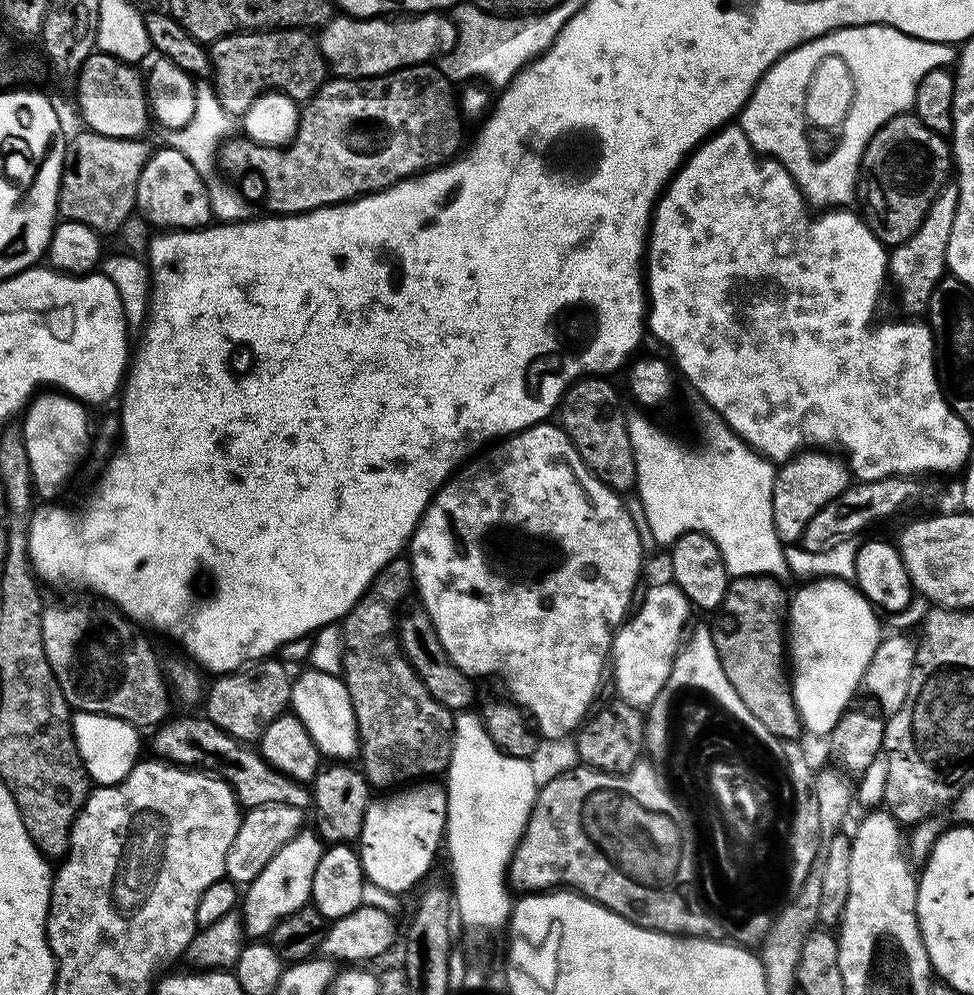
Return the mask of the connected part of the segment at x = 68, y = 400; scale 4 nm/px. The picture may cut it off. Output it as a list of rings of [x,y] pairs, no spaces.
[[[44,390],[33,395],[22,412],[22,434],[26,446],[26,458],[30,462],[30,474],[34,492],[41,501],[56,502],[61,498],[64,483],[76,472],[80,459],[92,444],[92,428],[88,425],[88,412],[83,400],[77,400],[66,392]]]

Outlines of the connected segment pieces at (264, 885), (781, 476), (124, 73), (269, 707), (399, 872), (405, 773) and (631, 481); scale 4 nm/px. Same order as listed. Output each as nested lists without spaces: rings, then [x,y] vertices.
[[[301,830],[296,836],[290,838],[288,842],[265,864],[265,868],[251,880],[247,885],[248,893],[243,893],[242,906],[244,902],[244,912],[242,911],[242,928],[249,937],[264,938],[275,928],[276,923],[301,911],[311,901],[312,898],[312,878],[314,876],[314,866],[318,866],[318,858],[324,853],[325,845],[315,831]]]
[[[804,450],[779,465],[772,491],[772,513],[774,530],[785,545],[795,540],[797,543],[803,537],[810,518],[814,518],[814,514],[850,487],[847,463],[839,455],[831,456],[828,452],[831,451]]]
[[[95,51],[86,58],[80,68],[80,75],[75,77],[76,104],[84,115],[84,120],[91,131],[110,138],[135,140],[145,135],[150,124],[150,109],[146,95],[146,80],[135,72],[131,63],[125,63],[116,56],[103,51]]]
[[[265,658],[239,672],[217,675],[213,680],[216,681],[213,684],[211,681],[206,688],[203,711],[214,722],[214,726],[218,726],[235,740],[259,741],[265,730],[289,711],[293,677],[288,676],[287,670],[276,658]]]
[[[416,782],[389,791],[385,795],[388,797],[377,804],[369,803],[358,841],[360,865],[367,883],[376,884],[384,892],[401,894],[431,870],[436,851],[441,851],[447,824],[445,785],[432,783],[436,782]]]
[[[404,558],[392,560],[374,577],[364,598],[350,609],[342,621],[344,638],[342,679],[349,690],[354,718],[357,720],[358,756],[360,760],[364,759],[362,768],[373,789],[392,790],[397,787],[396,780],[412,782],[417,778],[435,777],[432,775],[435,772],[443,773],[448,767],[448,761],[452,759],[453,713],[428,693],[426,686],[400,650],[396,607],[407,598],[408,591],[411,593],[413,588],[411,563]]]
[[[584,378],[564,394],[558,409],[559,427],[578,450],[582,462],[603,484],[617,493],[632,492],[636,486],[636,456],[628,436],[626,412],[620,409],[620,396],[608,378]]]

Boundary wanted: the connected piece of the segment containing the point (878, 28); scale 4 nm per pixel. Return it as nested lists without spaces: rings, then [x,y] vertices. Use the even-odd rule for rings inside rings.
[[[863,24],[860,28],[837,28],[835,32],[827,32],[817,40],[811,40],[805,44],[799,44],[794,50],[790,50],[770,66],[770,70],[756,83],[756,89],[752,92],[752,97],[745,102],[744,108],[738,117],[738,126],[746,134],[746,138],[756,149],[757,153],[767,154],[771,159],[776,160],[794,178],[794,182],[799,186],[804,194],[804,199],[809,205],[824,204],[820,206],[848,206],[857,199],[858,177],[860,175],[860,160],[864,157],[866,146],[870,138],[890,118],[903,116],[909,111],[914,102],[914,94],[918,90],[918,82],[930,74],[930,70],[951,65],[957,59],[958,52],[953,45],[942,42],[926,42],[913,36],[902,34],[896,28],[890,28],[887,24]]]

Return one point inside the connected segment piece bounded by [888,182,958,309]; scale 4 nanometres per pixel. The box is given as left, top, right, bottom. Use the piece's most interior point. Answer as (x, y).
(918, 264)

